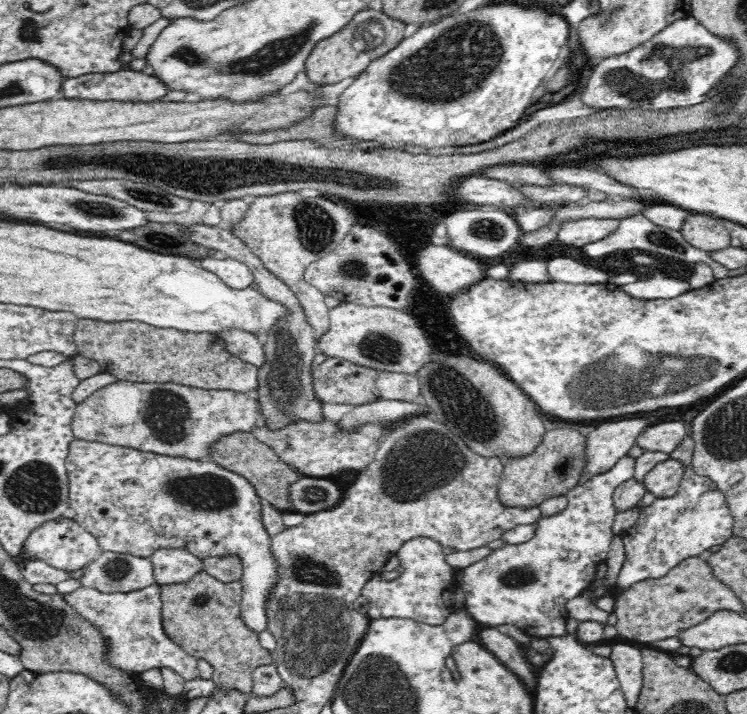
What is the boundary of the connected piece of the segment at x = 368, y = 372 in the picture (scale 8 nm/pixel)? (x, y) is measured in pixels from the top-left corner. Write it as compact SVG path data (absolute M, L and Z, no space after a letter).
M329 357L312 375L315 392L324 402L357 407L380 398L376 385L379 372L372 368Z

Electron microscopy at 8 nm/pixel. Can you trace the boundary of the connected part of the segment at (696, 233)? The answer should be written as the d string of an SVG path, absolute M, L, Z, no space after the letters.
M690 214L688 218L684 218L680 232L692 246L702 250L722 250L722 248L728 248L730 244L730 234L722 226L722 222L704 214L700 216Z

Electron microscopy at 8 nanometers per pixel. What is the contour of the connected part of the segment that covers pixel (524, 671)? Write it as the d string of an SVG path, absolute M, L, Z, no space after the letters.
M490 626L480 632L480 640L486 649L498 657L498 660L505 662L508 668L520 676L524 685L530 689L530 692L534 693L537 678L532 672L532 666L522 655L520 644L517 644L512 638L500 634L495 627Z

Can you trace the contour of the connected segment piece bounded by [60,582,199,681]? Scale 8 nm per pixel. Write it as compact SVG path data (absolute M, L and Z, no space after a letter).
M158 583L124 594L106 594L81 585L61 597L104 637L105 660L112 668L139 674L152 668L168 667L189 681L199 676L198 661L171 640L162 623L162 587Z

